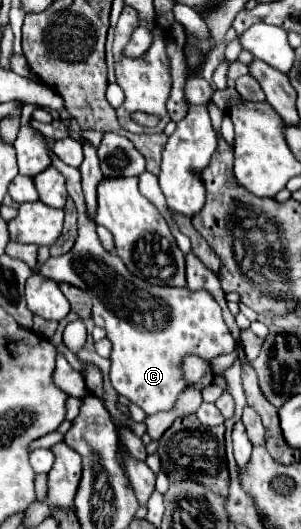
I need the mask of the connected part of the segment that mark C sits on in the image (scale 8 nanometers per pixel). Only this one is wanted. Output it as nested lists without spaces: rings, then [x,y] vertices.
[[[51,154],[53,166],[67,180],[67,192],[73,198],[79,214],[79,236],[71,252],[49,258],[39,274],[55,280],[67,282],[85,290],[93,302],[93,322],[105,328],[107,338],[113,346],[111,350],[111,370],[109,380],[119,396],[137,404],[145,414],[157,414],[173,410],[177,396],[187,388],[187,380],[181,370],[185,356],[195,354],[207,362],[215,356],[229,354],[235,348],[235,340],[229,334],[221,306],[205,290],[153,286],[145,280],[133,276],[123,260],[115,252],[107,252],[97,236],[95,220],[87,214],[85,198],[81,190],[81,174],[77,168],[63,164],[55,154]]]

